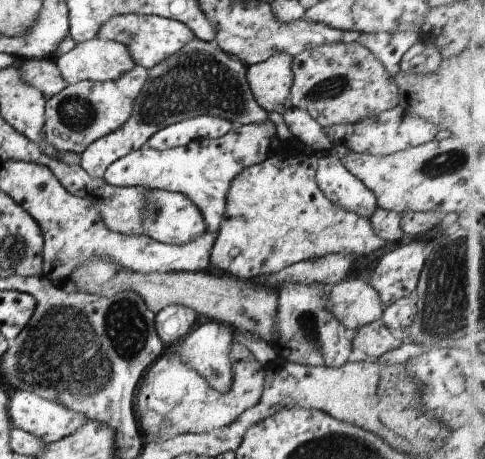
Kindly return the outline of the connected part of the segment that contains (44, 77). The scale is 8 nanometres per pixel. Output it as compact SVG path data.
M53 58L23 59L20 67L23 80L39 89L47 99L66 87L62 74Z

